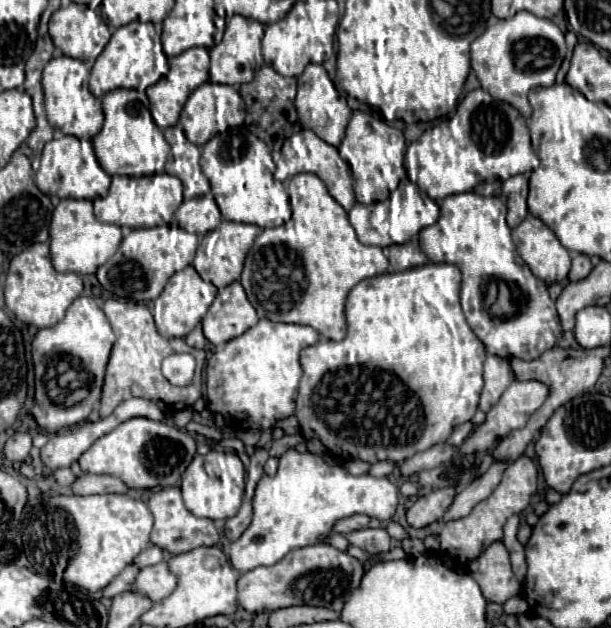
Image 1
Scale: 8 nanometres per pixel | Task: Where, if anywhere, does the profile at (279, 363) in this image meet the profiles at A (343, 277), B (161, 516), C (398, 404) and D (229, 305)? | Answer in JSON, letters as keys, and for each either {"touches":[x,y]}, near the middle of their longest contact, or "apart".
{"A":{"touches":[292,323]},"B":"apart","C":{"touches":[301,374]},"D":{"touches":[238,335]}}

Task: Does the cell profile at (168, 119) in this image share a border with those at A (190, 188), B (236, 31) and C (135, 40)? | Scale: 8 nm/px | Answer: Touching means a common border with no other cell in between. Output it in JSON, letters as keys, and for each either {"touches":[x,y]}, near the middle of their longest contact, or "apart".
{"A":{"touches":[170,126]},"B":{"touches":[209,64]},"C":{"touches":[160,77]}}

